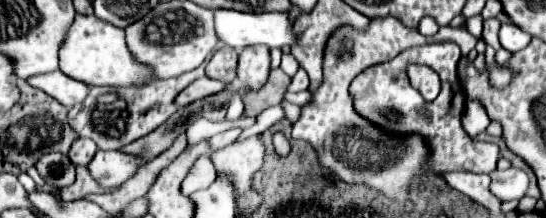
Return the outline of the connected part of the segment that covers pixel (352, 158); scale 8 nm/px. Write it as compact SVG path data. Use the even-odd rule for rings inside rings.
M393 16L373 18L367 28L359 30L353 26L339 26L331 32L325 52L323 52L323 82L317 90L311 92L311 102L301 108L301 118L293 126L293 138L301 138L313 144L319 154L319 162L323 170L329 170L345 182L361 182L371 188L383 192L387 198L407 202L409 186L429 170L425 168L427 160L427 144L421 136L409 138L391 138L395 146L387 144L389 136L383 134L377 126L361 118L353 110L353 102L349 98L349 82L369 66L393 60L401 50L411 46L423 46L431 42L453 40L461 49L462 56L468 56L477 44L477 38L469 34L465 28L439 28L433 36L423 36L415 30L405 28Z

